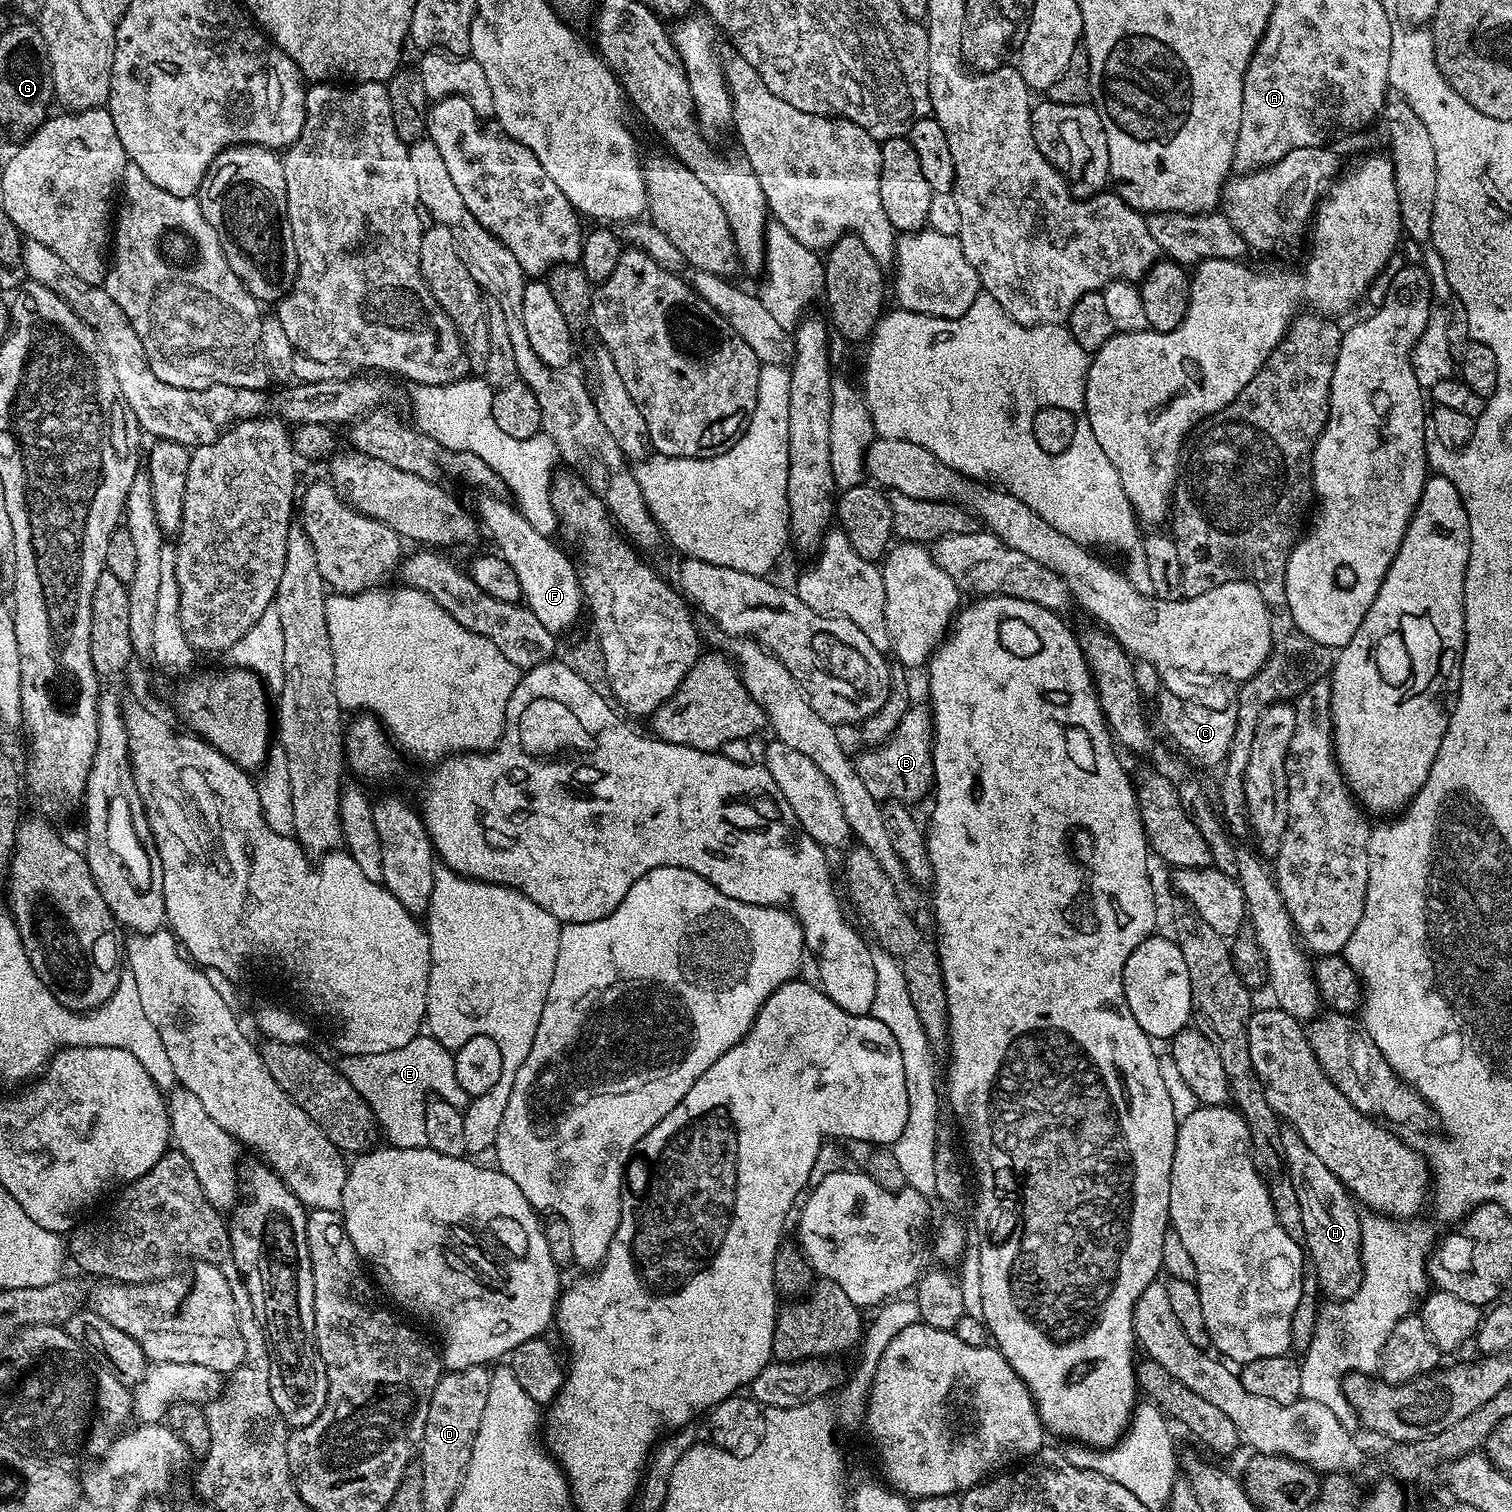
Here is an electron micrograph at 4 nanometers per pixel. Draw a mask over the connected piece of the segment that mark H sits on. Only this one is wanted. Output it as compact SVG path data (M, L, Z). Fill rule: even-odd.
M1290 1126L1281 1127L1282 1134L1282 1154L1284 1155L1284 1165L1288 1168L1290 1182L1294 1182L1294 1194L1298 1194L1298 1206L1302 1206L1302 1230L1304 1231L1303 1247L1306 1249L1307 1259L1314 1269L1318 1282L1319 1291L1325 1292L1332 1302L1343 1302L1358 1290L1358 1286L1364 1277L1364 1267L1360 1257L1360 1222L1361 1213L1356 1213L1358 1209L1357 1201L1351 1192L1345 1188L1344 1183L1335 1176L1322 1163L1322 1158L1302 1142L1302 1138Z

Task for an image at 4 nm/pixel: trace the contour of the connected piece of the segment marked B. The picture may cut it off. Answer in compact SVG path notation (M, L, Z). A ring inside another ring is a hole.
M911 706L908 708L891 737L878 747L863 749L855 757L854 763L858 770L859 778L865 783L866 790L878 801L896 800L900 804L912 806L915 800L922 799L927 792L929 795L934 788L931 711L927 707L917 708L917 706Z

